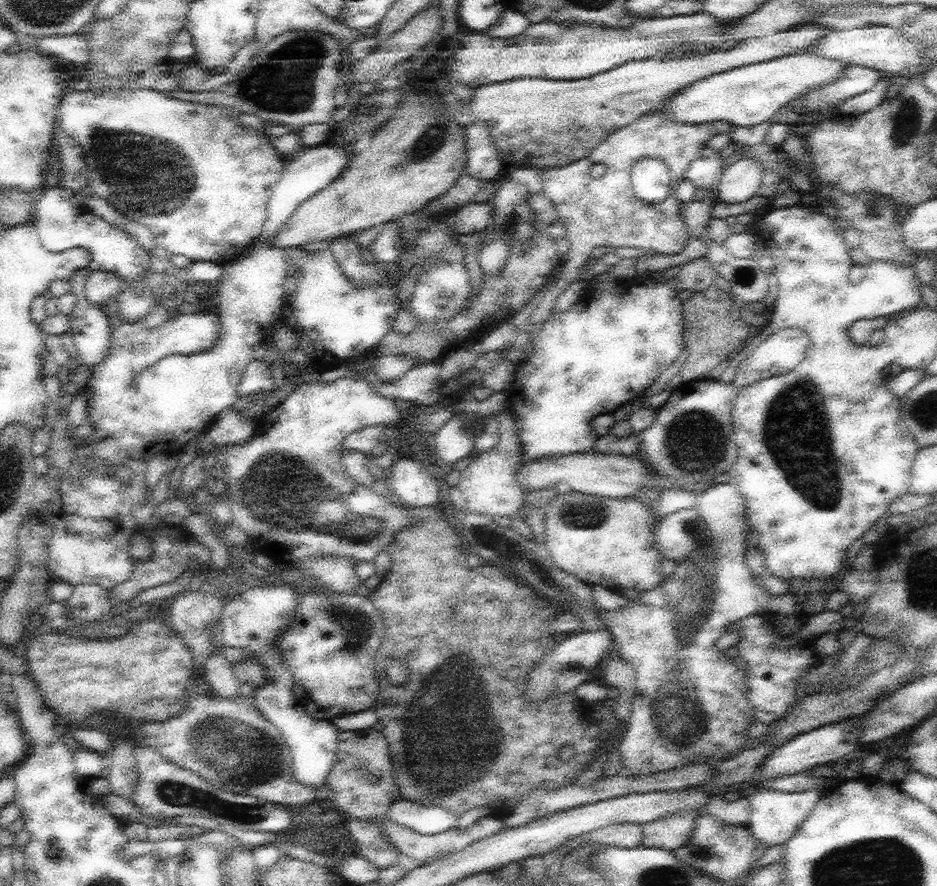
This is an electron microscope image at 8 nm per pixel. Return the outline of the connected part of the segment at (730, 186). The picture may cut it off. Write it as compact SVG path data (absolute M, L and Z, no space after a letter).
M737 158L720 177L717 186L718 202L738 204L758 195L765 172L757 158Z

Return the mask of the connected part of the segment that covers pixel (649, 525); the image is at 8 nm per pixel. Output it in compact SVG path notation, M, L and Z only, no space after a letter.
M668 487L659 498L659 506L649 508L637 496L604 498L561 488L544 508L544 540L552 562L591 587L598 584L617 593L624 588L640 592L652 590L665 580L664 556L655 544L653 524L658 517L696 507L697 495L698 492Z

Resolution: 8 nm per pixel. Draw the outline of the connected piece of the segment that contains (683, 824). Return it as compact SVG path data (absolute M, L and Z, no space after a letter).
M701 809L690 811L686 815L672 815L670 817L643 823L642 845L646 848L665 848L676 850L680 845L688 842Z

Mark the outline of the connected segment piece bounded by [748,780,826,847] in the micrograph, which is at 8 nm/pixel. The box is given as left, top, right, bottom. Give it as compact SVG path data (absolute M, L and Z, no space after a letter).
M823 780L806 792L782 792L781 790L762 789L750 796L751 818L748 822L750 830L757 839L776 846L787 843L800 828L800 825L810 817L812 810L825 792Z

